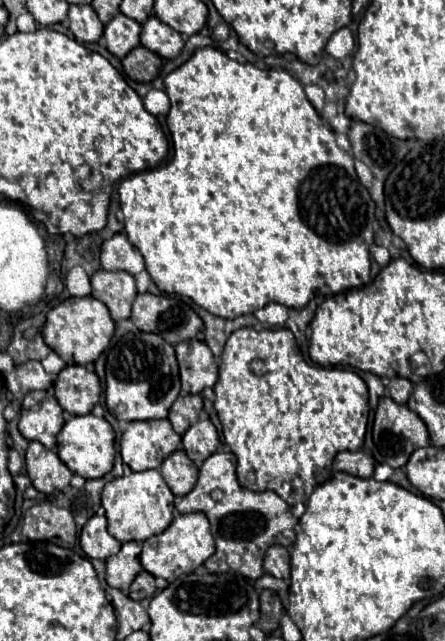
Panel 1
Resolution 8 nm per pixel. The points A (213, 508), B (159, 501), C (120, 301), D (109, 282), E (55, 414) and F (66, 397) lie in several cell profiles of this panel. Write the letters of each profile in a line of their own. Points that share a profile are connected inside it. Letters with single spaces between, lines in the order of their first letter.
A
B
C D
E
F

